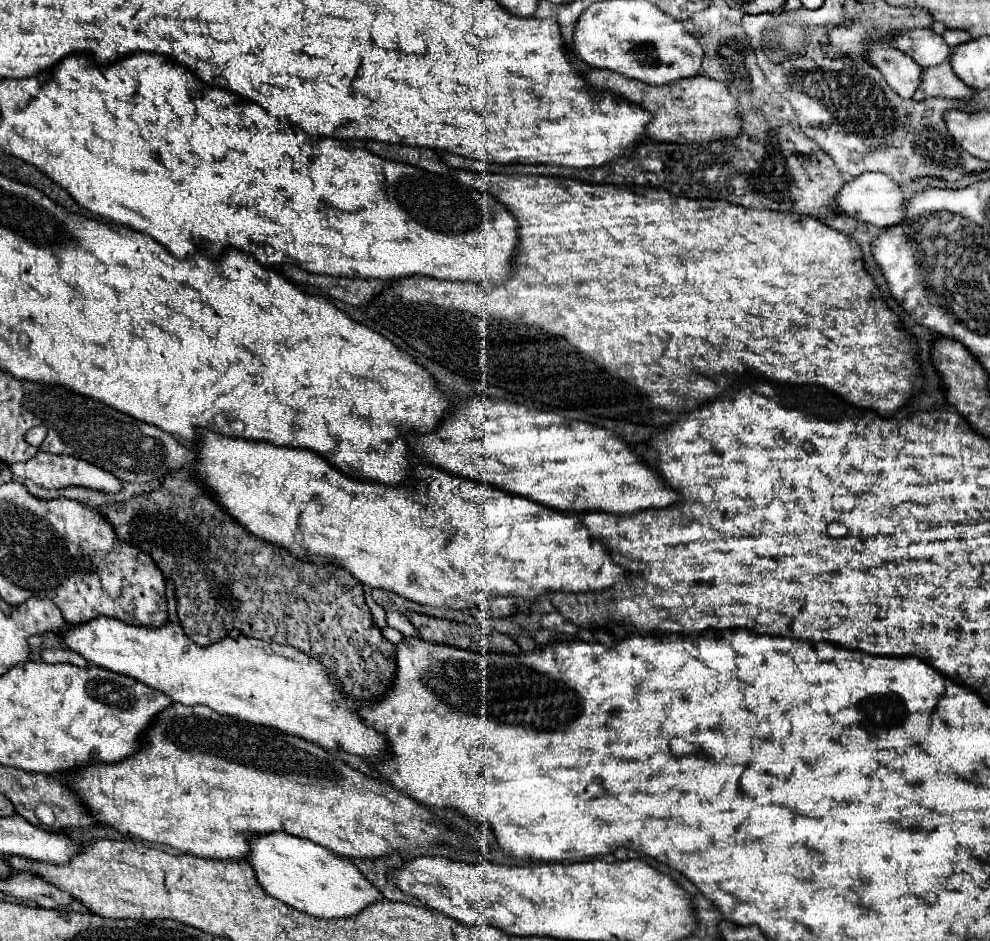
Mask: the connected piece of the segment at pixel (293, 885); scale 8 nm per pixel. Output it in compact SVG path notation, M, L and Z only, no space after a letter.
M284 831L252 837L248 861L254 867L258 883L266 893L314 917L350 917L384 899L384 895L362 875L362 871L350 859L344 859L324 849L322 845L316 845L314 841L300 839Z

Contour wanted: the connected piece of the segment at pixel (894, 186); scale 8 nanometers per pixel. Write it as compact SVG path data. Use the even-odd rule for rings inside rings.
M864 173L844 185L838 193L838 207L846 211L850 217L858 221L866 221L878 227L892 227L900 225L904 221L904 201L908 201L908 193L902 189L900 183L896 183L890 175L884 173Z

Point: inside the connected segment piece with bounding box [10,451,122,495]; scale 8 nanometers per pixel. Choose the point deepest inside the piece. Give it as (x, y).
(50, 471)

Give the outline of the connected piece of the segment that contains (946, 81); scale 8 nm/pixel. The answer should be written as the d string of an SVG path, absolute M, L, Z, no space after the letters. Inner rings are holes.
M946 61L944 65L936 65L936 69L922 69L920 89L916 89L914 99L920 101L924 97L950 97L950 99L968 99L970 89L964 85L952 71L952 65Z

